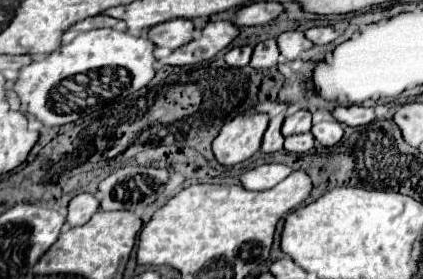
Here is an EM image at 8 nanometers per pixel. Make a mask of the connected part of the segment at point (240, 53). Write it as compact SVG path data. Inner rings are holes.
M234 47L226 53L226 63L232 67L246 67L252 57L252 47Z

